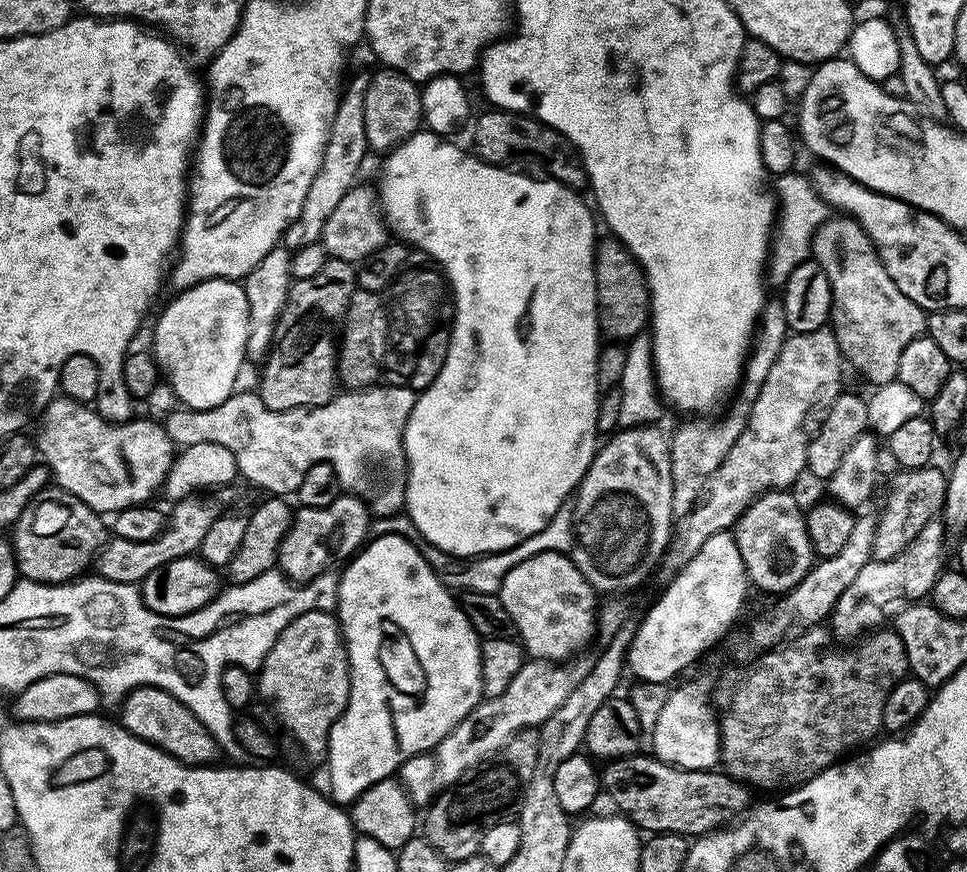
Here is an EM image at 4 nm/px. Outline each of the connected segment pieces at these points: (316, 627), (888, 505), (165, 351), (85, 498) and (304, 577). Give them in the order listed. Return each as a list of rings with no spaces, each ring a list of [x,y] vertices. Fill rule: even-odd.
[[[307,612],[294,618],[278,634],[270,654],[262,662],[258,673],[258,696],[272,707],[272,712],[284,723],[284,728],[300,743],[300,748],[312,760],[320,762],[328,759],[328,735],[334,722],[342,715],[350,698],[352,668],[348,664],[348,645],[344,643],[344,633],[339,619],[332,612]]]
[[[936,466],[927,468],[910,468],[901,470],[891,477],[892,489],[884,500],[884,509],[878,512],[874,546],[872,547],[873,560],[889,560],[902,554],[918,538],[922,526],[926,526],[934,519],[944,506],[944,495],[948,485],[948,477],[943,471],[939,472]]]
[[[204,280],[192,288],[177,291],[175,295],[156,320],[150,351],[166,384],[180,399],[179,403],[201,412],[226,402],[226,398],[237,391],[236,379],[240,376],[240,367],[246,364],[244,347],[248,337],[248,303],[243,283],[235,280]]]
[[[53,398],[39,413],[39,420],[40,429],[34,432],[34,443],[43,463],[48,465],[51,479],[95,512],[115,514],[135,504],[149,503],[151,496],[163,489],[174,459],[174,445],[163,423],[133,418],[123,424],[112,424],[91,407],[67,398]]]
[[[341,494],[328,508],[300,508],[282,538],[276,559],[279,571],[298,584],[318,578],[339,556],[348,558],[369,539],[370,513],[356,496]]]

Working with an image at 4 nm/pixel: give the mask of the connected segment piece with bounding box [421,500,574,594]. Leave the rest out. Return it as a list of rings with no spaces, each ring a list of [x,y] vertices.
[[[565,501],[559,510],[554,514],[554,518],[539,531],[538,534],[532,535],[530,538],[523,540],[518,546],[508,548],[506,551],[493,552],[490,555],[471,557],[468,559],[450,556],[444,551],[438,550],[433,544],[423,545],[421,552],[426,562],[435,572],[435,576],[443,582],[449,590],[458,592],[474,592],[474,593],[494,593],[498,594],[502,584],[502,578],[513,569],[519,562],[525,561],[526,558],[533,557],[534,554],[544,552],[562,552],[569,553],[573,546],[572,524],[573,503]]]

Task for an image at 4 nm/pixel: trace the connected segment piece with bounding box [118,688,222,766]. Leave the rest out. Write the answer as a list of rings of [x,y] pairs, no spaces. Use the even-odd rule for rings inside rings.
[[[136,688],[124,697],[119,705],[119,723],[130,734],[138,739],[161,748],[167,756],[172,756],[178,762],[193,766],[212,766],[221,759],[222,749],[213,736],[186,710],[178,698],[174,698],[166,690],[161,688]]]

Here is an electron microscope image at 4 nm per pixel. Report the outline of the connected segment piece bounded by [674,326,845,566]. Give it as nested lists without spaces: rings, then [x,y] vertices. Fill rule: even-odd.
[[[831,327],[809,332],[792,332],[778,350],[762,390],[752,404],[746,426],[738,442],[730,446],[726,458],[714,470],[692,511],[683,517],[674,540],[677,565],[688,563],[714,534],[729,531],[736,520],[763,492],[788,490],[808,466],[808,441],[822,426],[830,406],[842,391],[844,368],[838,338]]]

